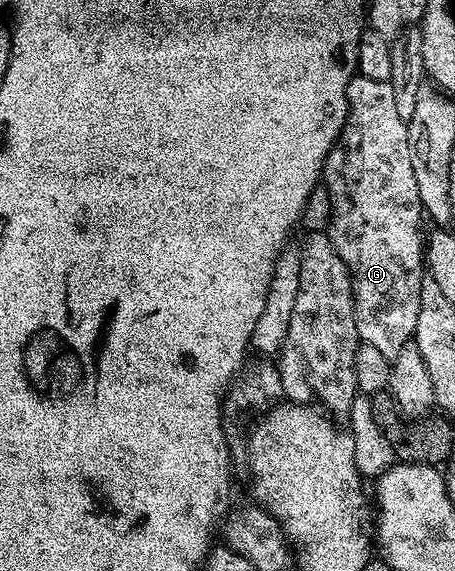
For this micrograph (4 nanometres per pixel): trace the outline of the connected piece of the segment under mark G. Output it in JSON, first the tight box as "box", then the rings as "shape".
{"box":[322,74,426,361],"shape":[[[356,74],[350,81],[346,91],[348,98],[348,116],[344,122],[342,133],[338,141],[330,149],[330,153],[324,162],[322,172],[323,186],[327,187],[332,202],[332,222],[330,224],[330,234],[332,244],[342,257],[342,261],[348,267],[348,272],[352,275],[352,292],[356,294],[356,328],[360,334],[361,344],[373,347],[375,354],[389,361],[395,361],[398,353],[402,353],[404,347],[413,342],[416,326],[418,325],[418,305],[422,302],[422,281],[426,274],[426,262],[424,260],[424,251],[426,248],[426,239],[422,234],[420,236],[420,215],[422,219],[422,208],[420,198],[418,197],[418,184],[414,181],[414,165],[410,165],[410,141],[408,140],[408,124],[398,113],[398,108],[394,106],[394,89],[389,81],[371,80],[362,74]]]}

